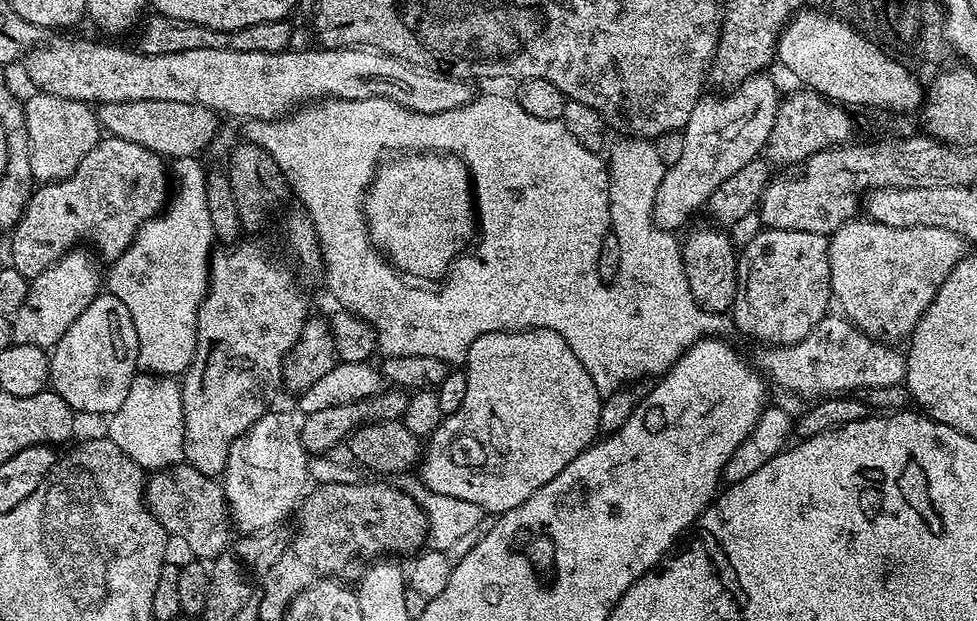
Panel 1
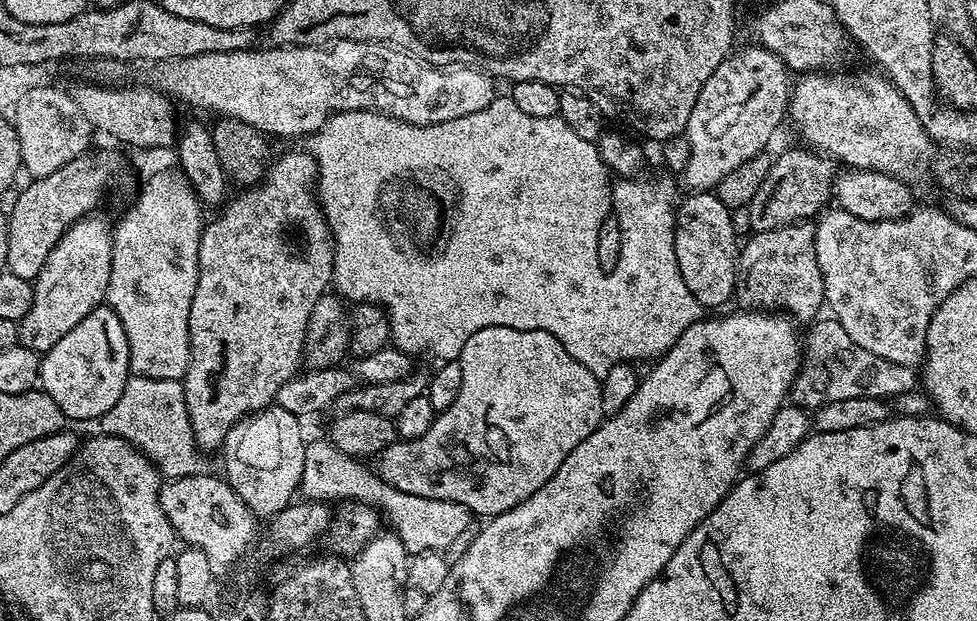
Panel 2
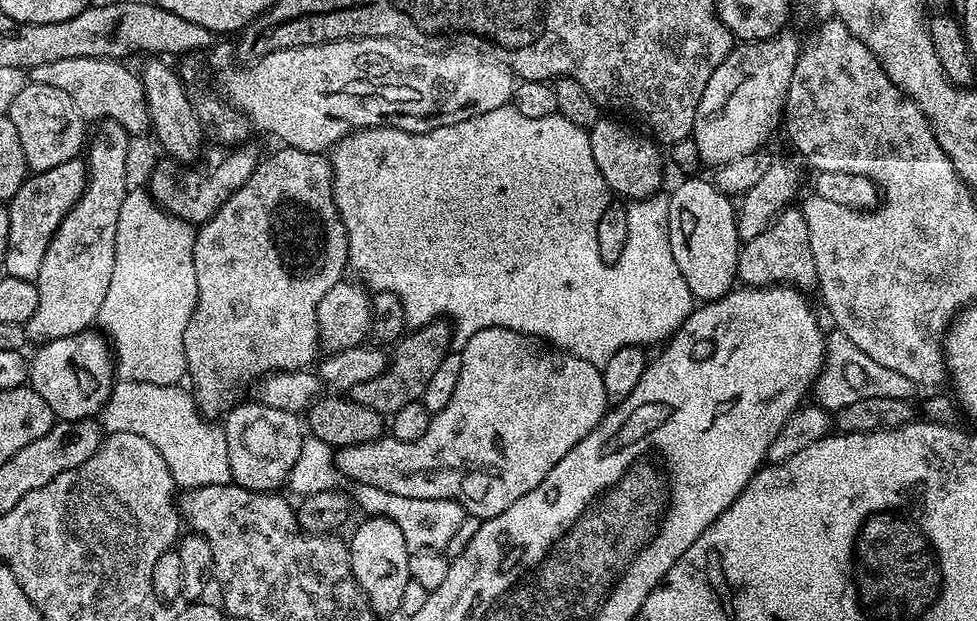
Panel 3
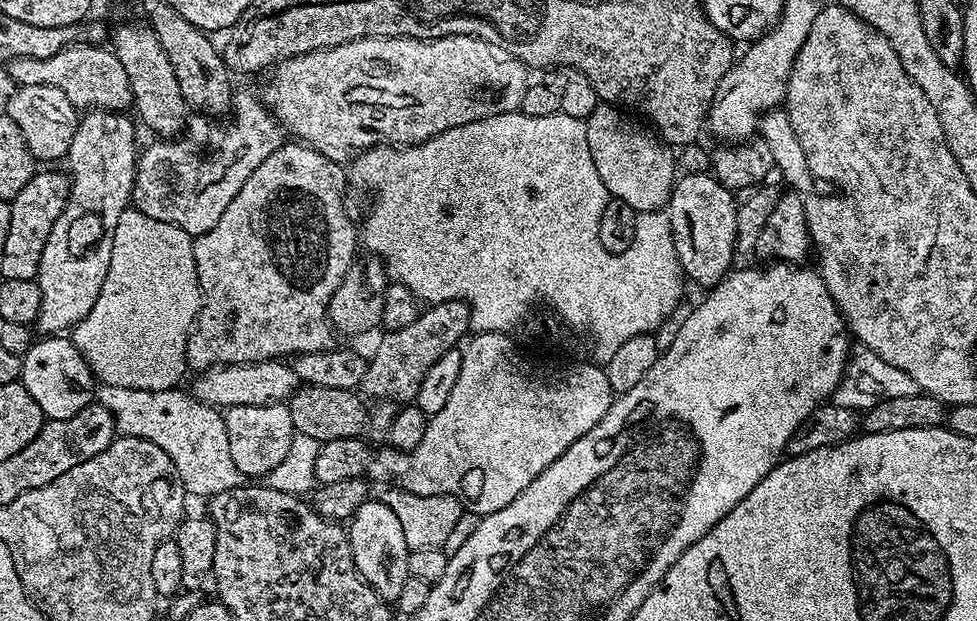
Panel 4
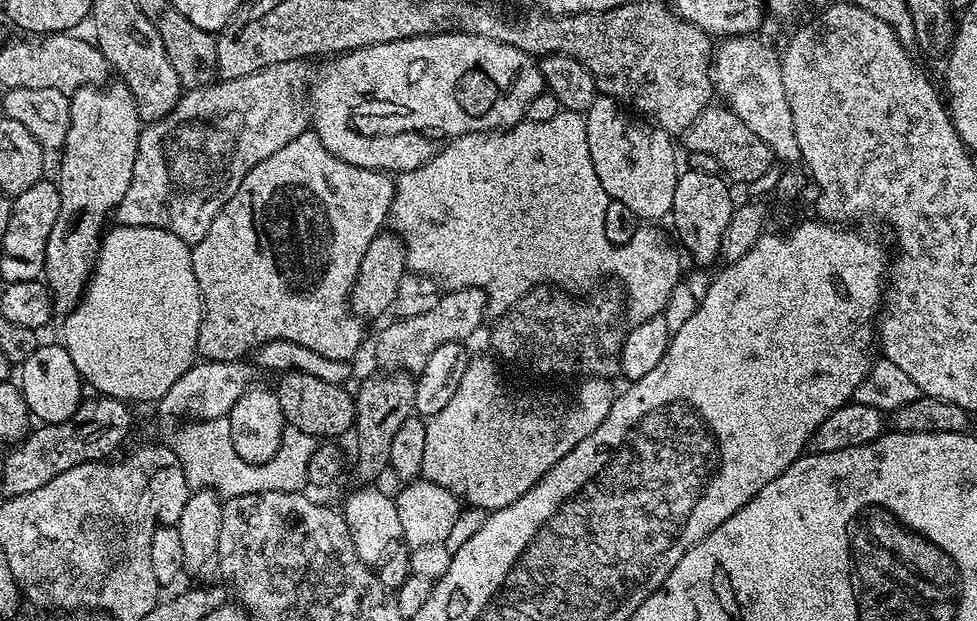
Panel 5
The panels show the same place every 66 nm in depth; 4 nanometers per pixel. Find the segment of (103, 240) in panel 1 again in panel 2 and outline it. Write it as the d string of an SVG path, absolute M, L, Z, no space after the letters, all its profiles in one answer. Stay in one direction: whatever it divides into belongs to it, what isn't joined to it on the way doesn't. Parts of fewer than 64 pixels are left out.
M96 152L66 162L62 170L29 179L8 212L7 271L18 274L18 278L35 281L42 266L50 258L50 250L58 246L62 234L83 216L93 215L104 200L104 195L116 184L124 172L124 156L120 152Z

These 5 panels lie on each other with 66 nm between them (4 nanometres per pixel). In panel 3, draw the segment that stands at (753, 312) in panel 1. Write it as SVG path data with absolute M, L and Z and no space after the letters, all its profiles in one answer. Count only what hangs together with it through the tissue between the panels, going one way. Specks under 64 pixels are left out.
M799 207L785 208L769 228L762 230L762 234L758 234L758 238L747 241L741 247L736 275L741 285L753 288L769 286L791 286L801 290L816 288L816 267L814 266L814 253L810 251L810 230L806 230L806 218Z

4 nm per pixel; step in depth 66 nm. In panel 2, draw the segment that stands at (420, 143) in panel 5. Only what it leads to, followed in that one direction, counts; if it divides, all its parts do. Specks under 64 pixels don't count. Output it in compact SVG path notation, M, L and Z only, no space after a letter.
M338 40L327 46L261 46L253 47L247 52L234 50L233 52L219 52L218 54L194 54L194 58L178 58L177 60L165 60L159 65L156 72L155 87L163 92L165 96L184 104L189 104L192 108L205 108L208 112L216 112L217 117L229 116L238 118L247 124L253 124L257 130L263 132L265 137L272 136L304 136L311 137L312 133L317 132L328 117L335 112L353 112L354 110L366 110L367 112L381 112L387 116L398 118L407 124L417 124L418 126L430 126L438 122L450 122L450 118L462 118L466 114L475 114L486 106L494 98L492 92L493 77L488 73L480 71L475 66L437 66L428 64L425 60L419 60L408 52L401 52L398 48L393 48L387 44L378 44L366 40Z

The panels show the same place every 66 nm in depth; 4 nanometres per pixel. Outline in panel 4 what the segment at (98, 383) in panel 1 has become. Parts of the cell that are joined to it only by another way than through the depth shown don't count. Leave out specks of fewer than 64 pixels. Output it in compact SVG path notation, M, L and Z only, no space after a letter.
M67 335L44 336L37 339L20 361L19 383L30 390L30 398L42 406L48 420L65 420L87 404L93 403L98 381L82 354Z

